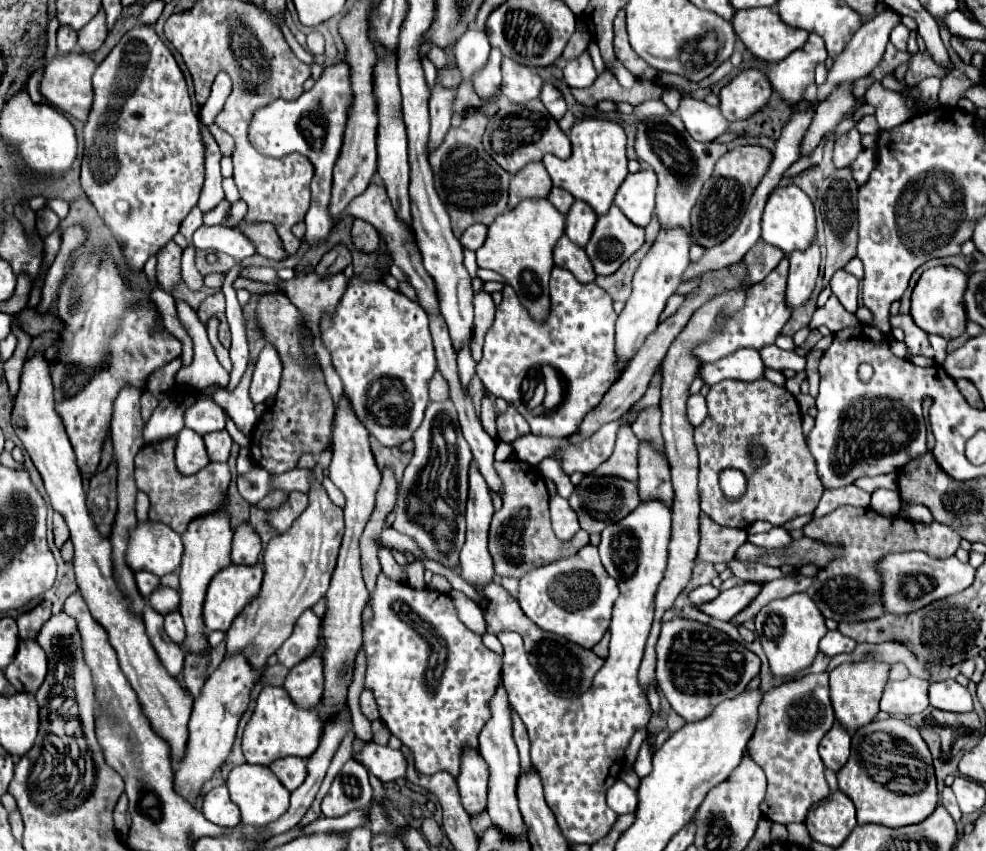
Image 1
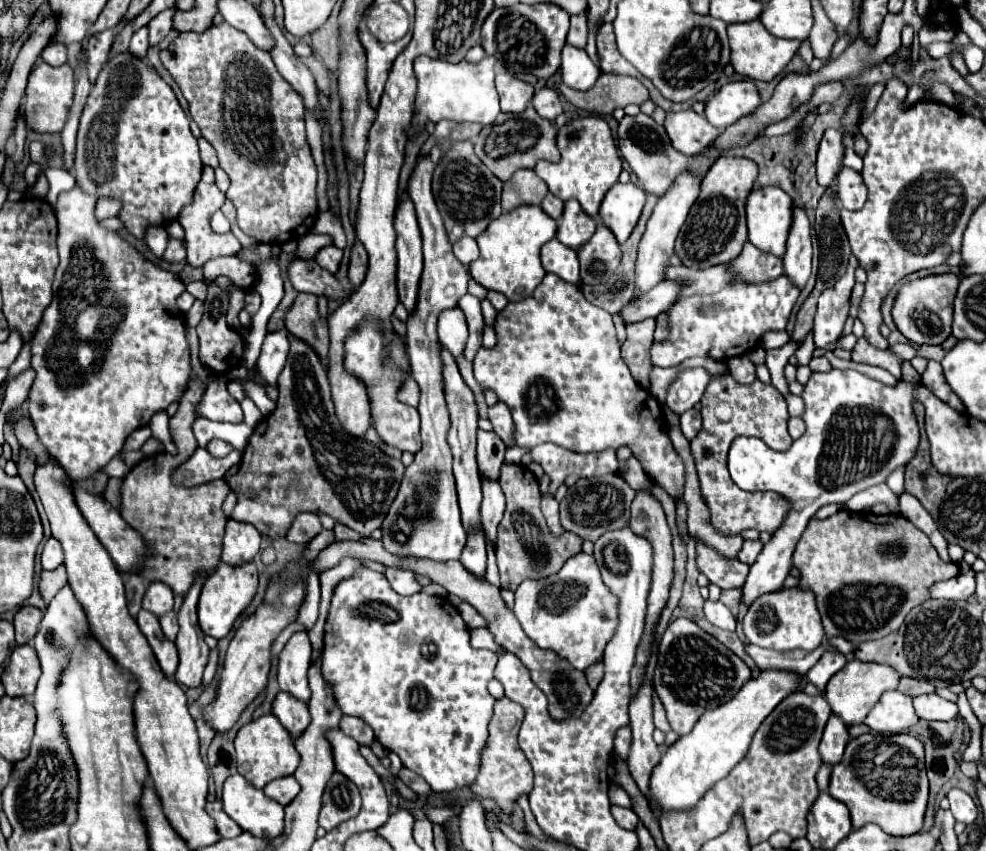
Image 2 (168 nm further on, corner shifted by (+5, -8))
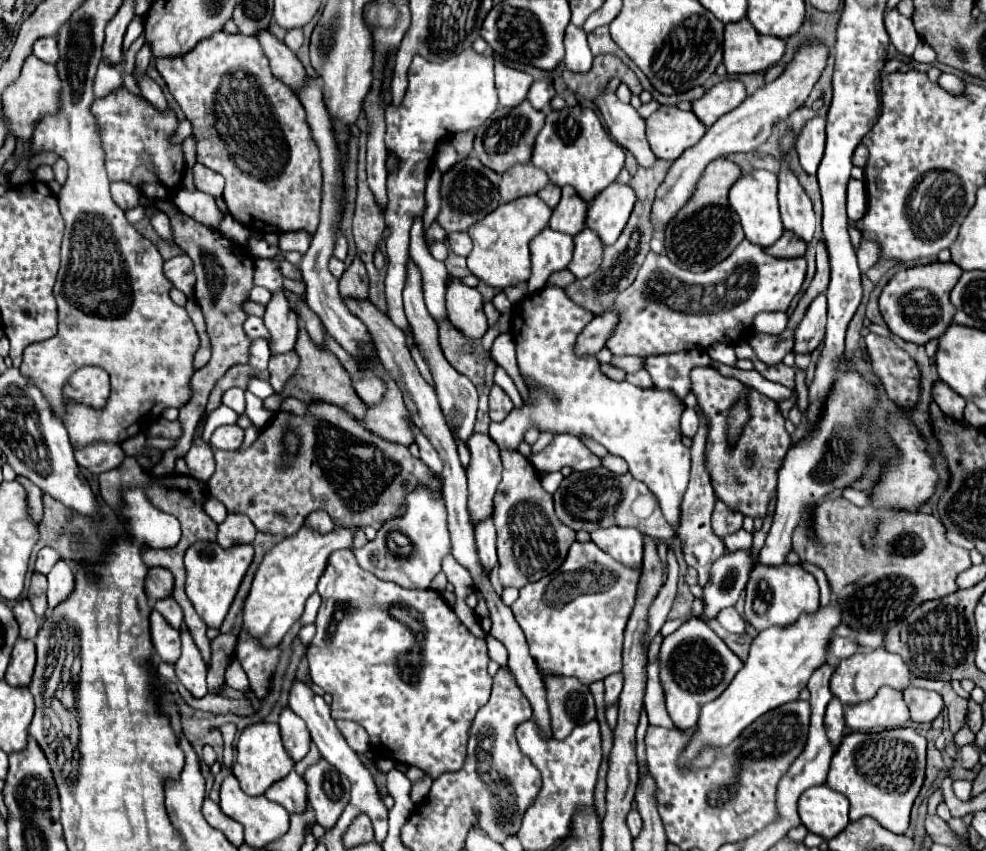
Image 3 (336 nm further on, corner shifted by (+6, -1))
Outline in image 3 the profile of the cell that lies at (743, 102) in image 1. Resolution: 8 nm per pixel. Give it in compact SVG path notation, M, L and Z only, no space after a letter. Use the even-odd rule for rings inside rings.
M726 78L712 86L702 98L692 102L692 112L702 120L708 128L712 126L722 114L734 110L746 98L746 86L736 78Z

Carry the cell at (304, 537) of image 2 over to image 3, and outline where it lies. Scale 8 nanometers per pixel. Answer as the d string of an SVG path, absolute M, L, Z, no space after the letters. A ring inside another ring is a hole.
M318 510L318 512L310 512L310 514L306 516L304 524L310 526L312 530L320 532L320 534L328 534L328 532L334 530L334 524L332 524L330 516L328 516L326 512L322 512L322 510Z

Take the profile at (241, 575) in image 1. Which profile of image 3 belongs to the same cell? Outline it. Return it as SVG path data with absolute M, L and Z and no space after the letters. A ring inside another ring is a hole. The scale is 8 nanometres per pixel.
M196 542L186 550L186 594L208 628L222 626L232 606L232 600L244 580L244 574L252 564L252 558L252 544L236 544L234 548L222 548L218 542Z

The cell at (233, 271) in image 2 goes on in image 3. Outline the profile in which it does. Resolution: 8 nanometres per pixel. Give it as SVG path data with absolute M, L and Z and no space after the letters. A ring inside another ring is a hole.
M168 200L168 204L158 204L158 208L164 210L170 216L172 224L174 224L174 242L186 254L190 254L190 258L194 260L194 272L196 272L196 278L198 278L194 294L196 294L198 306L200 306L200 310L204 314L208 336L210 336L210 344L212 344L212 358L210 358L210 362L204 368L200 368L200 370L194 372L194 376L190 380L192 396L180 408L178 422L182 426L182 436L176 440L174 448L162 452L162 458L152 468L154 476L168 476L170 472L174 472L176 458L184 456L190 450L196 424L198 424L202 412L206 410L208 394L214 388L214 384L218 382L218 378L222 378L230 366L234 366L234 364L246 364L248 362L250 338L242 330L242 322L246 320L246 314L242 312L242 302L248 300L248 292L254 286L252 284L252 278L254 278L254 260L252 260L252 256L248 254L248 250L244 246L238 246L232 240L220 236L220 232L210 230L210 228L198 224L196 220L192 220L190 216L180 214L174 208L172 200Z

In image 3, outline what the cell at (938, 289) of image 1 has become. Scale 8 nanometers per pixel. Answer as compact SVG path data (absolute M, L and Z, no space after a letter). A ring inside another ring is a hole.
M934 262L894 274L894 278L880 294L880 312L888 328L902 340L914 344L926 344L932 338L940 338L952 324L954 306L950 304L950 292L958 282L960 274L962 270L952 262Z

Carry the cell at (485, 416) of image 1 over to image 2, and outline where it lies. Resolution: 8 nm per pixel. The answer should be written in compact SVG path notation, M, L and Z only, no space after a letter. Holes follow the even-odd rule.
M483 429L477 431L477 461L479 461L479 473L483 479L499 479L505 451L507 447L499 439L499 435Z

